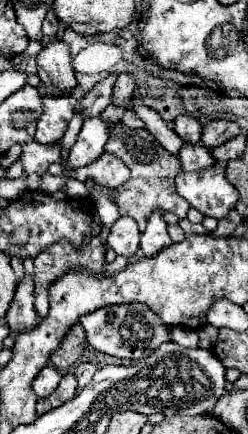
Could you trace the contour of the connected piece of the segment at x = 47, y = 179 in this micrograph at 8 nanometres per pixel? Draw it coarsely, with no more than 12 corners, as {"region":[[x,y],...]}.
{"region":[[42,175],[40,190],[52,194],[65,186],[63,176]]}

